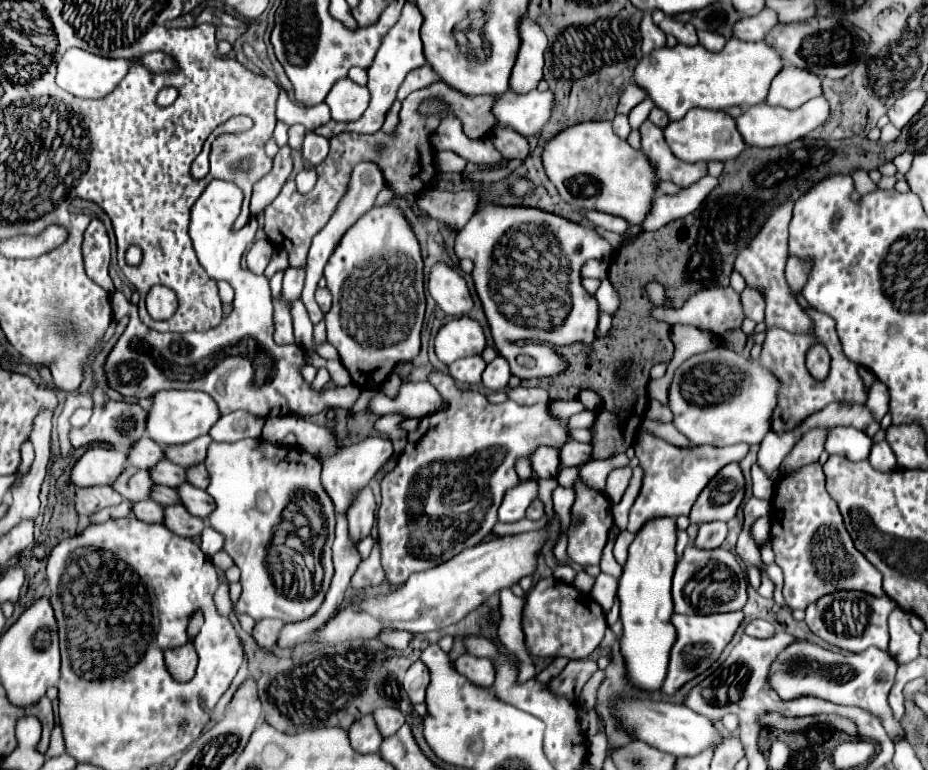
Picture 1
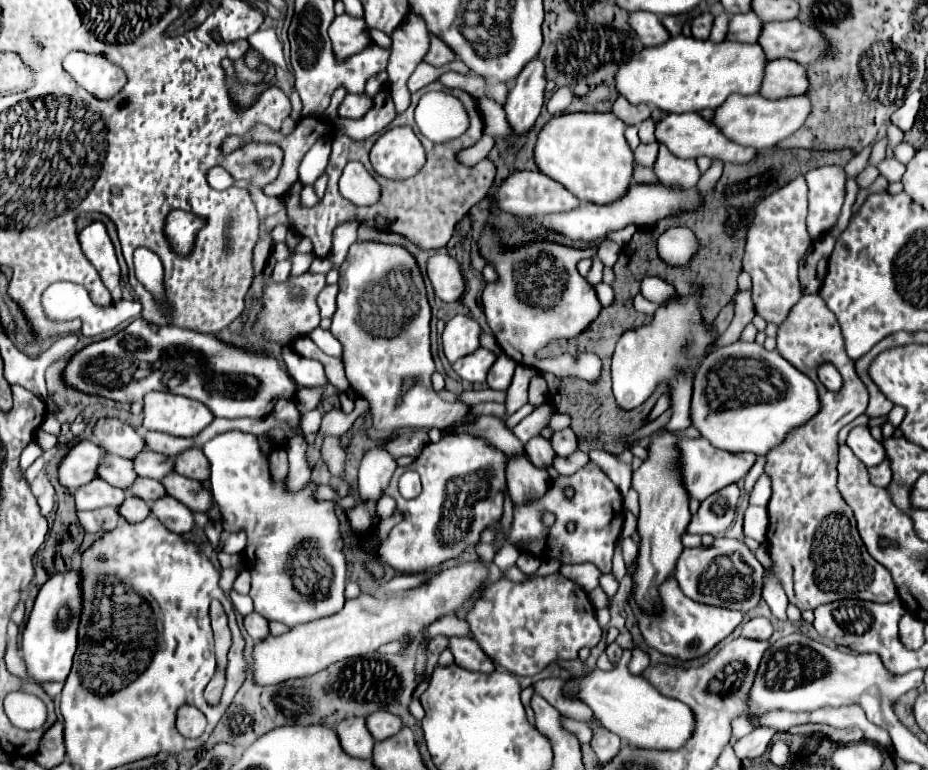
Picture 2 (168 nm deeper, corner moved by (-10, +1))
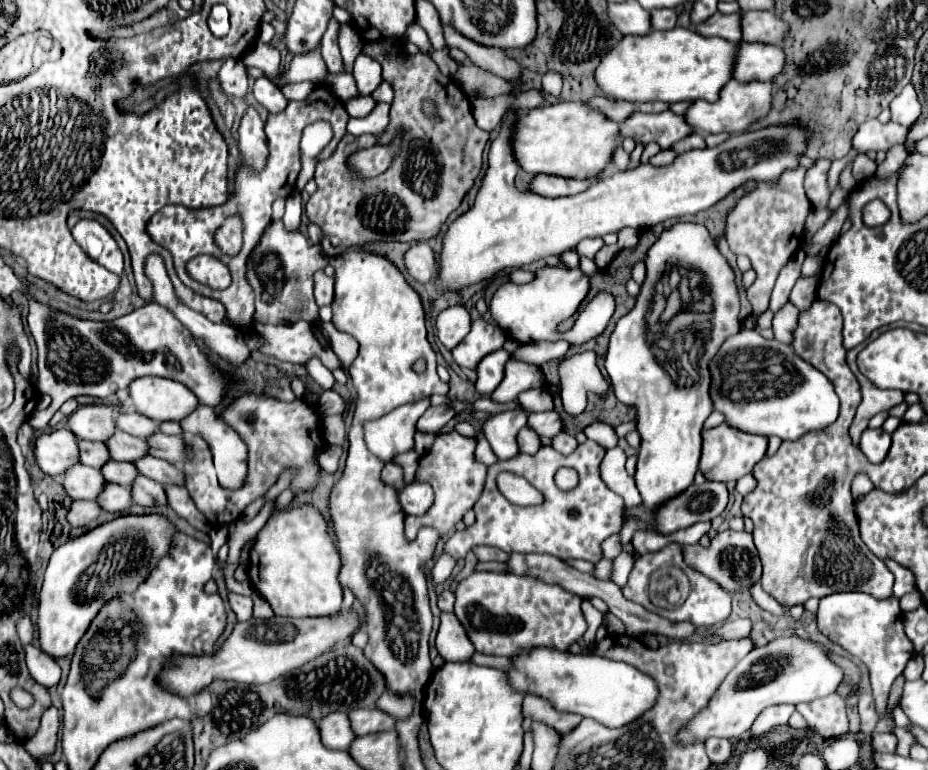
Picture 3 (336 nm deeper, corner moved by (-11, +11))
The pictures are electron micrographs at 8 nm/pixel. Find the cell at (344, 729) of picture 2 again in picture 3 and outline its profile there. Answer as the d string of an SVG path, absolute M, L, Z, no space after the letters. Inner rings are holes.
M332 712L318 724L322 742L334 750L348 750L356 734L352 732L352 724L348 724L346 712Z

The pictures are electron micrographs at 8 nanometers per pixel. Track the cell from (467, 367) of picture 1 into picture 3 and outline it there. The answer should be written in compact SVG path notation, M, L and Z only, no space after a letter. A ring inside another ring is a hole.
M478 318L472 322L470 334L452 350L452 356L458 366L474 370L484 356L502 348L504 342L506 334L496 324Z

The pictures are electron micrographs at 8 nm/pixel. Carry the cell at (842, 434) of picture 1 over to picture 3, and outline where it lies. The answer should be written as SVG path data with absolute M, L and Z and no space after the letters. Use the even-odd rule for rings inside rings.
M866 428L862 432L862 440L860 440L860 450L864 452L864 456L872 462L878 464L886 458L888 450L890 450L890 434L886 434L882 428Z

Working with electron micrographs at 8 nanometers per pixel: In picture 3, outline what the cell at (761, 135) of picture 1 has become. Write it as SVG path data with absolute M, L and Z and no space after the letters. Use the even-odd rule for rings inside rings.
M730 80L722 88L718 102L696 100L688 108L686 120L688 120L688 124L692 124L700 132L708 132L708 134L718 134L718 132L742 134L754 122L758 122L764 116L768 116L770 110L772 110L772 84L770 82L748 82L748 84L740 84L738 80Z

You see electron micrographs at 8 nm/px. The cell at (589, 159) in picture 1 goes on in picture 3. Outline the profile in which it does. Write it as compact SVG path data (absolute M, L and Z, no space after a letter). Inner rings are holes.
M558 102L534 108L520 116L514 138L518 164L530 174L556 174L576 180L594 180L612 162L620 142L618 124L584 102Z

